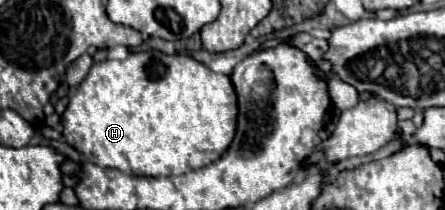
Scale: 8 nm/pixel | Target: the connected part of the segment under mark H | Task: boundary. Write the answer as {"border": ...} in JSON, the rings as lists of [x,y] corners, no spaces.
{"border":[[[121,46],[117,49],[108,50],[108,56],[102,63],[92,65],[86,79],[78,85],[76,93],[70,97],[70,103],[68,103],[64,117],[62,117],[62,125],[64,125],[62,135],[64,135],[68,145],[72,145],[76,151],[82,151],[82,155],[94,165],[112,167],[112,169],[118,169],[126,175],[168,177],[168,175],[182,175],[182,173],[188,173],[192,169],[200,169],[200,167],[210,165],[212,161],[220,159],[222,153],[230,147],[230,143],[236,135],[236,121],[238,121],[238,99],[236,99],[236,91],[234,91],[234,85],[232,85],[228,75],[210,71],[206,65],[202,65],[200,61],[196,61],[190,55],[166,55],[166,53],[160,53],[160,51],[136,53],[133,49],[131,51],[129,48]]]}

